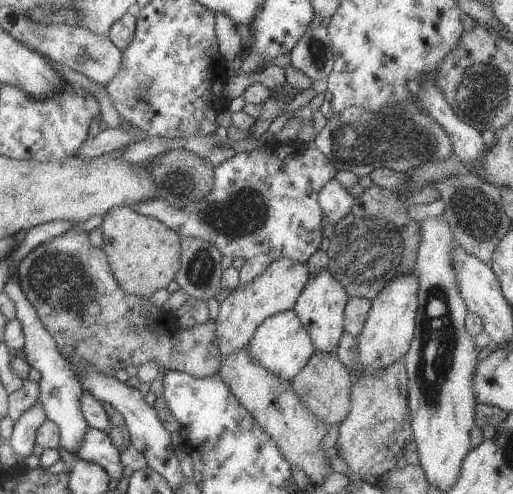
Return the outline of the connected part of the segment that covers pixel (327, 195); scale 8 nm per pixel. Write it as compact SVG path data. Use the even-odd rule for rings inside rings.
M330 179L319 190L317 201L326 220L337 223L351 209L353 198L336 179Z

